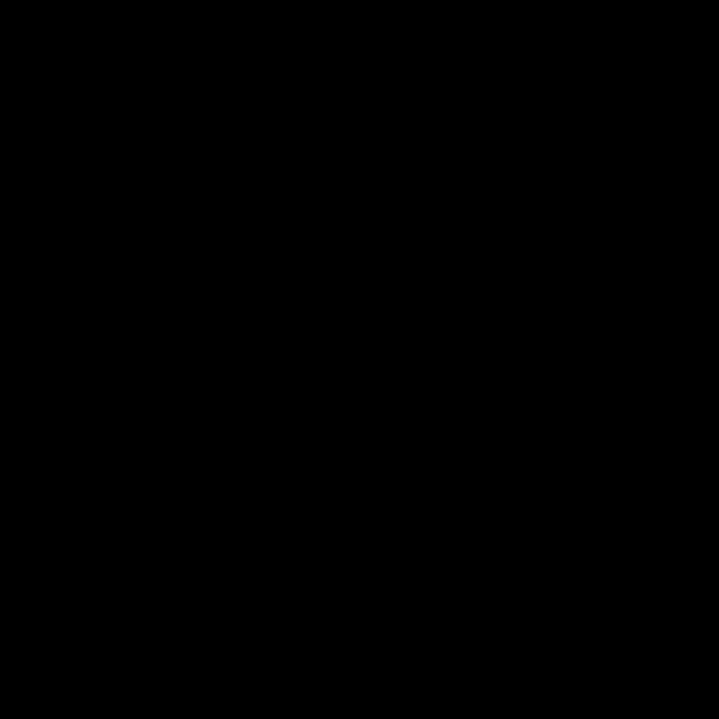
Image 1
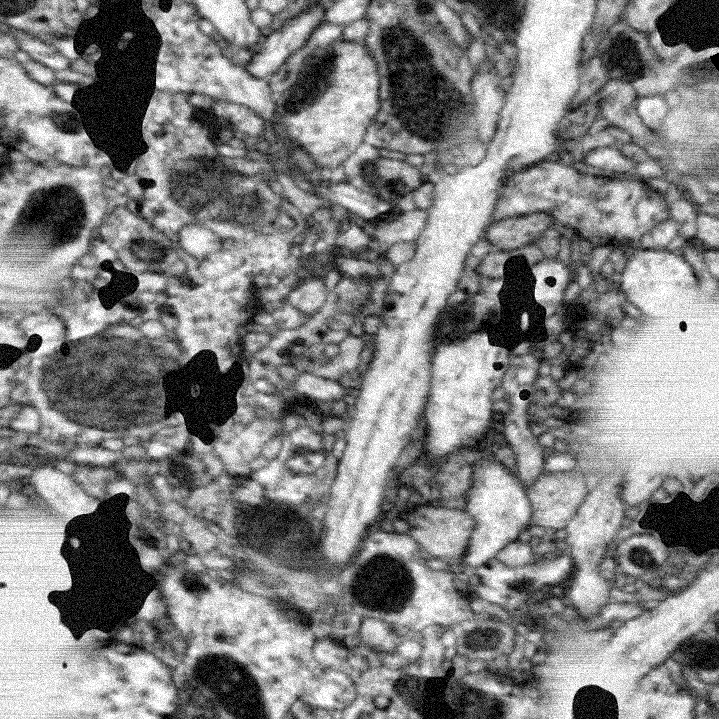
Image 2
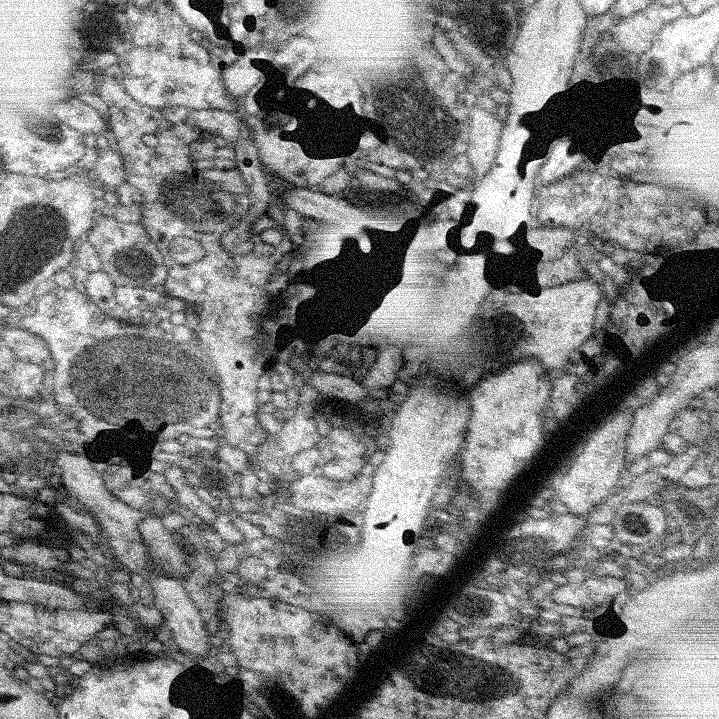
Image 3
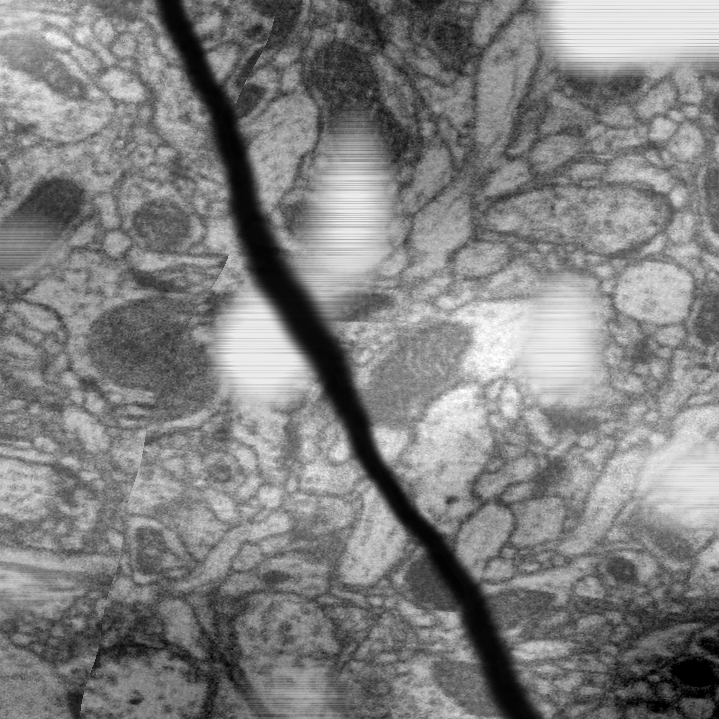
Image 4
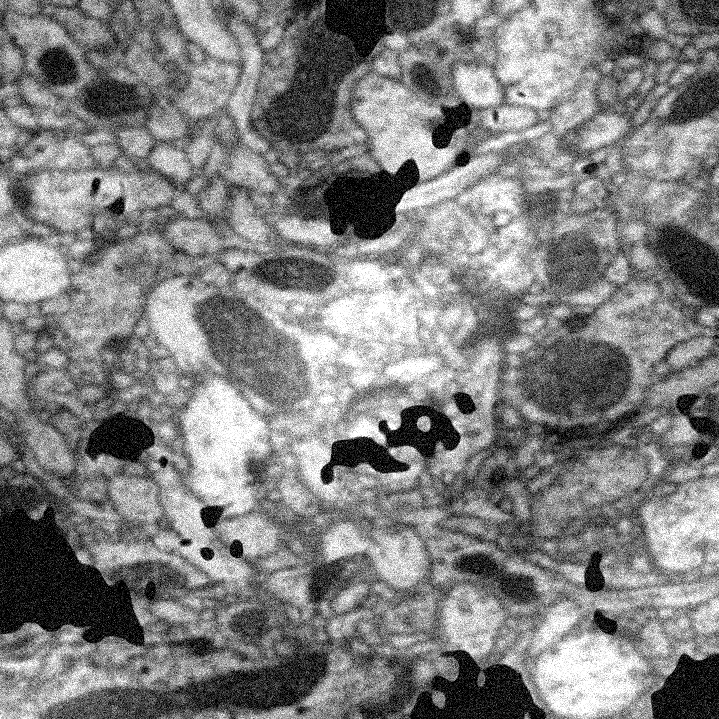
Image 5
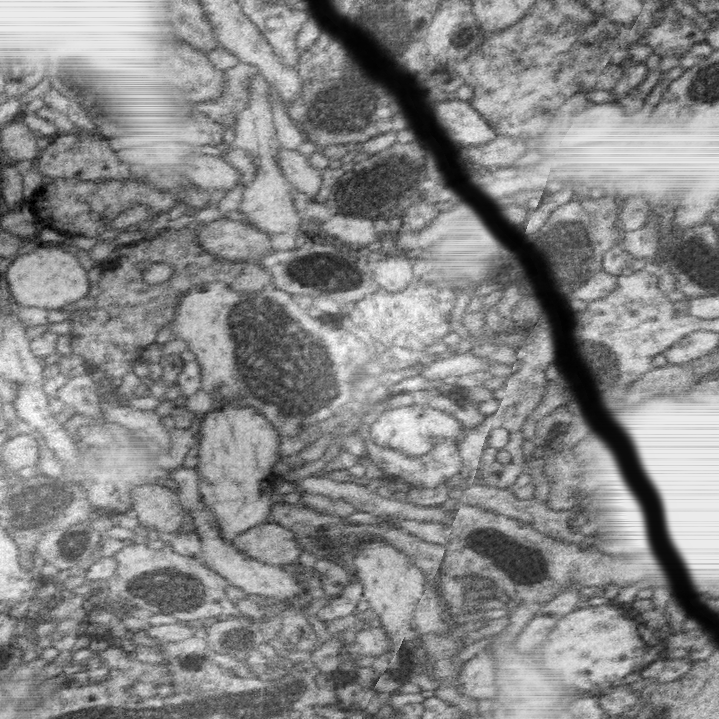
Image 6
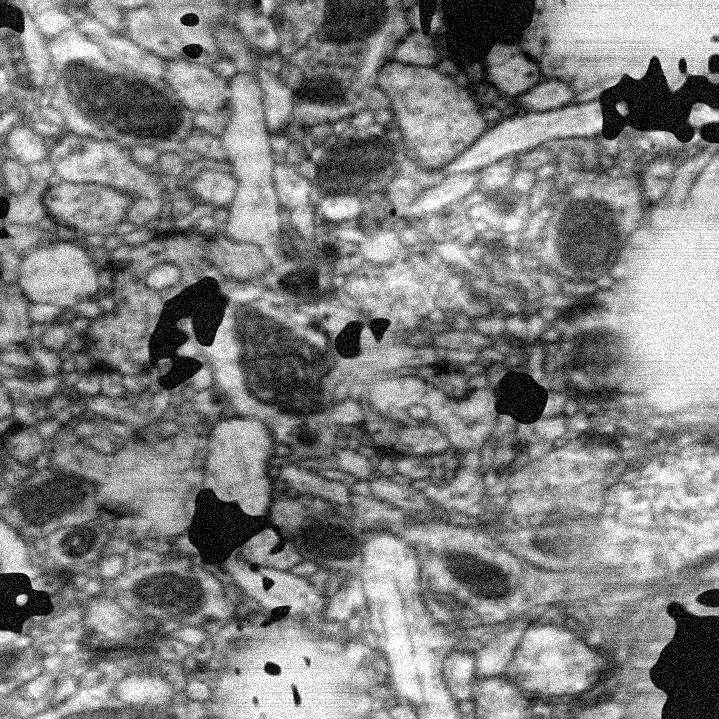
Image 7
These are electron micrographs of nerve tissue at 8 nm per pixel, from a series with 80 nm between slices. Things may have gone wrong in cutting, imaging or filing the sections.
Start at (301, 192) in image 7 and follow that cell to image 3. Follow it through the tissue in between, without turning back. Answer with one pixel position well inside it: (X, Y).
(484, 126)

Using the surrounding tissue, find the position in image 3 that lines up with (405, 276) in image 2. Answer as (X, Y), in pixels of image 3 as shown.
(443, 285)

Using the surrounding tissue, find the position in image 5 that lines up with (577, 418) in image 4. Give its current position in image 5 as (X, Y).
(96, 398)

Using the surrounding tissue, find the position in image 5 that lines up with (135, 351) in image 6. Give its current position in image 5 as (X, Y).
(117, 344)

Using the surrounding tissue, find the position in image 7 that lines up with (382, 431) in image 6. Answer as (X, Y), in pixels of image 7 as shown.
(374, 403)

